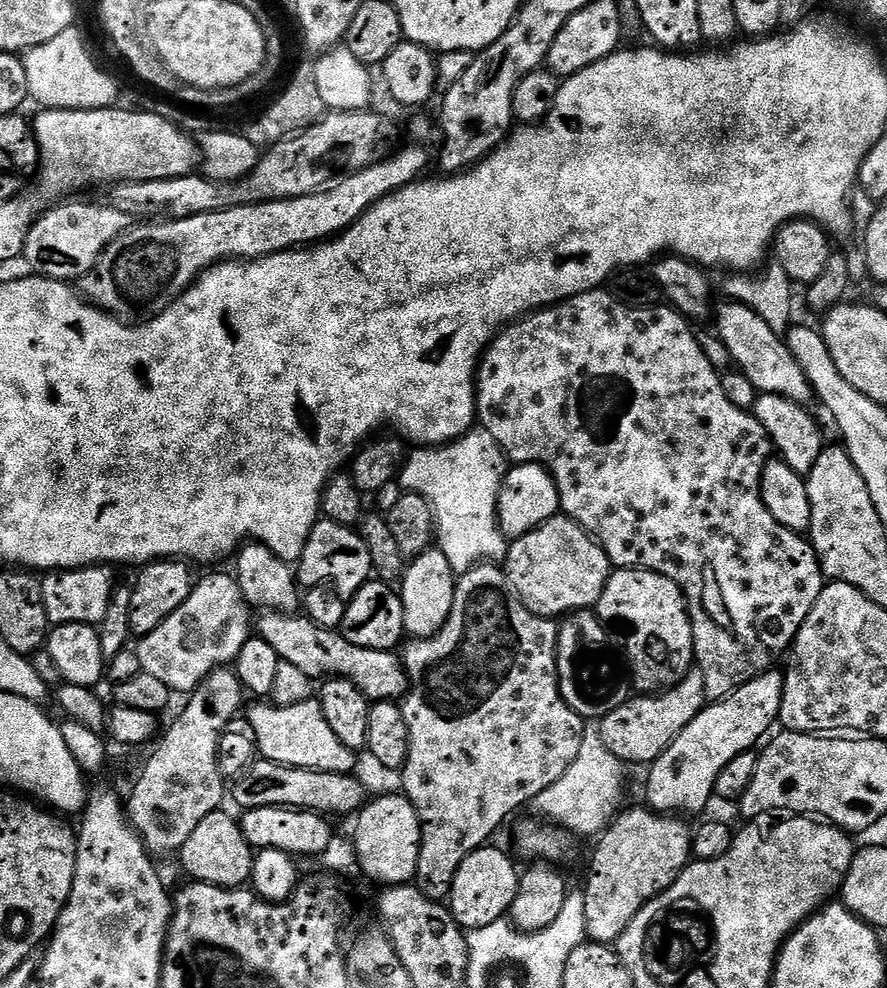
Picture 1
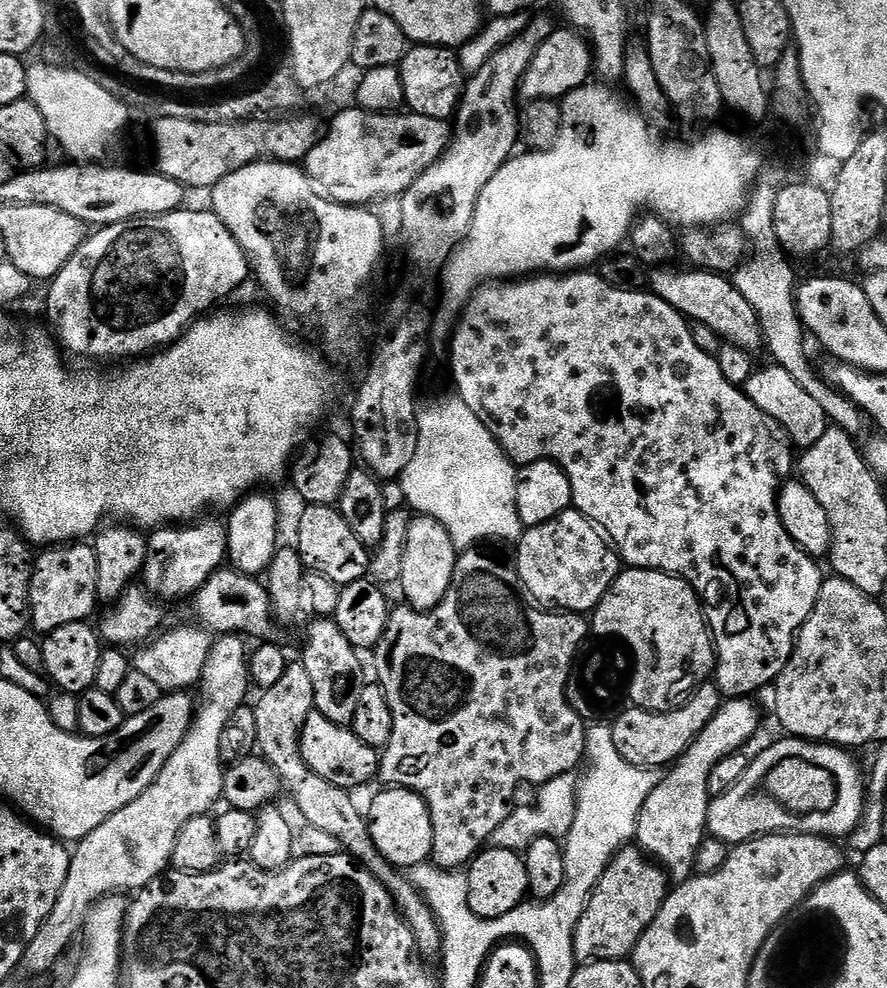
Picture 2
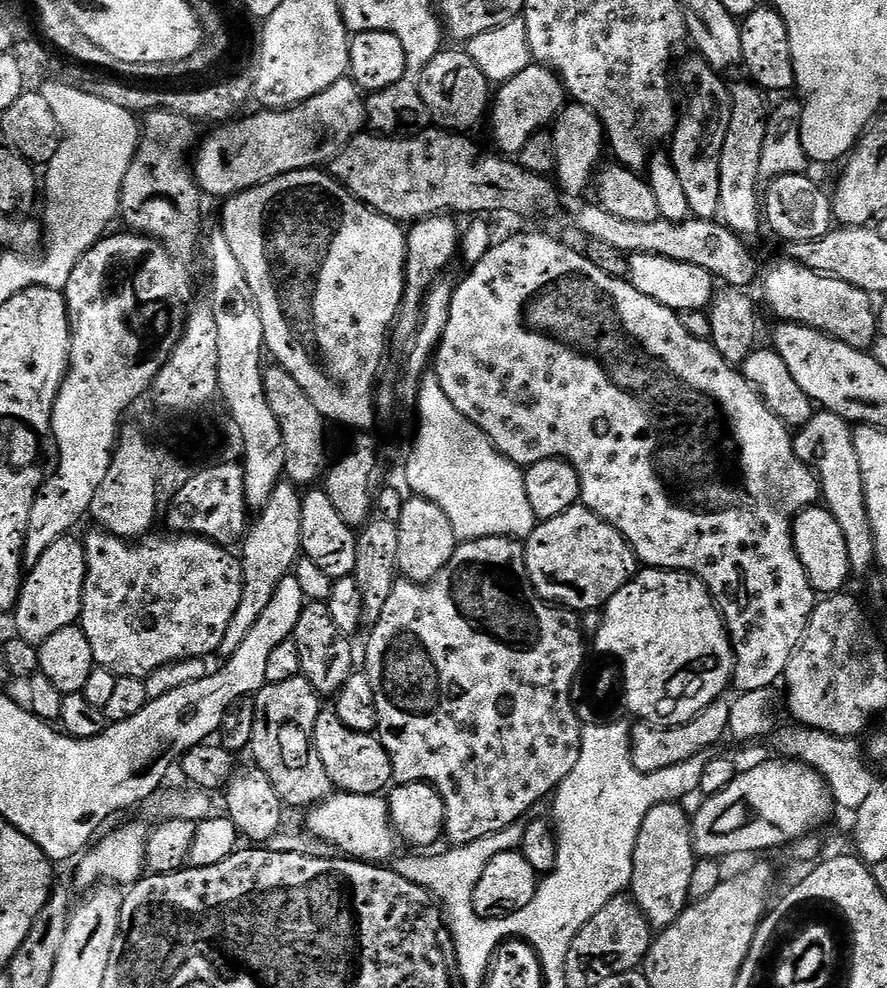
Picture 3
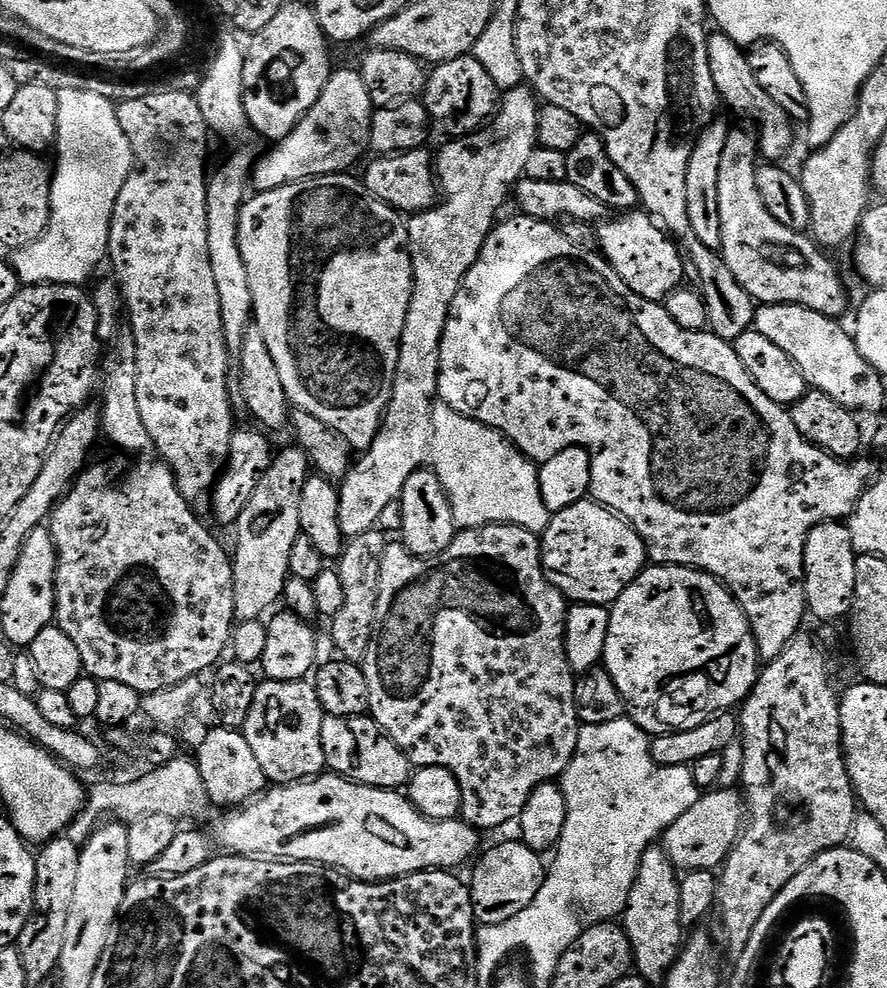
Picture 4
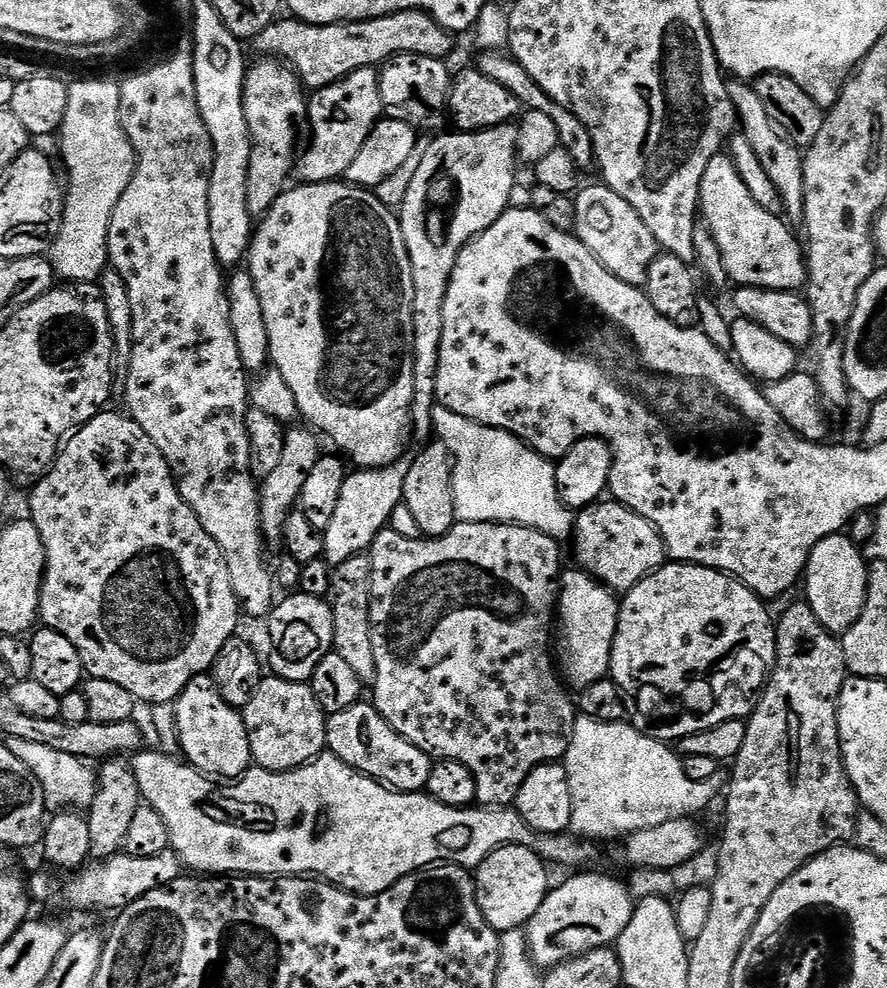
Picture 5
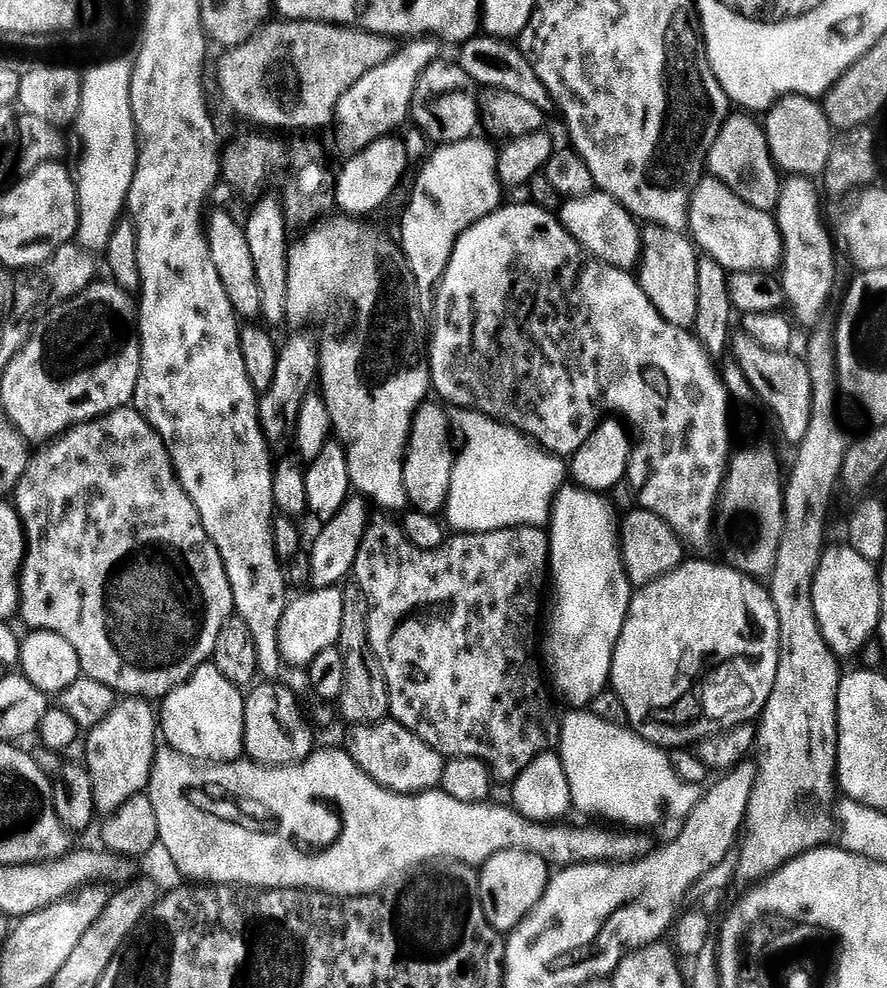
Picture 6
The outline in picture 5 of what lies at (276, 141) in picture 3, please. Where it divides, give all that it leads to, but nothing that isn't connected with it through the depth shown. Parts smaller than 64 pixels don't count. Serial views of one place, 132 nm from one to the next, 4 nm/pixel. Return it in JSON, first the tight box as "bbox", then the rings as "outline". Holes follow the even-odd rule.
{"bbox":[298,68,384,184],"outline":[[[363,68],[350,74],[345,80],[334,82],[329,88],[322,88],[311,93],[308,101],[308,123],[312,141],[303,149],[298,160],[299,179],[306,184],[321,184],[327,180],[340,180],[344,171],[354,162],[358,150],[362,150],[362,142],[371,134],[379,120],[384,116],[382,94],[380,93],[380,78],[376,68]]]}

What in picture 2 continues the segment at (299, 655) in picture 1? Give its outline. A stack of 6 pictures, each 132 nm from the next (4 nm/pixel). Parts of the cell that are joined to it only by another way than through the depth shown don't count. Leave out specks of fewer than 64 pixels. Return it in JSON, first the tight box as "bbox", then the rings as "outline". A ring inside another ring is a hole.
{"bbox":[194,570,274,638],"outline":[[[218,570],[212,577],[199,588],[194,596],[196,602],[195,619],[203,627],[213,634],[243,634],[245,637],[260,636],[256,638],[268,638],[274,625],[274,613],[272,611],[272,600],[268,597],[267,587],[257,577],[247,576],[245,572],[235,570]]]}

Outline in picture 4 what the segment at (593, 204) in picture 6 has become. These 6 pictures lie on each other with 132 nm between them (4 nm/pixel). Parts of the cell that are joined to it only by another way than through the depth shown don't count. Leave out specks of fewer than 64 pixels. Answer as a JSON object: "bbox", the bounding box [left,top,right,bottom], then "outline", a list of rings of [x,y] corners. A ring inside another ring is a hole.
{"bbox":[598,210,685,302],"outline":[[[632,210],[615,218],[617,220],[609,219],[598,228],[598,248],[604,259],[634,294],[657,302],[667,300],[670,293],[685,283],[683,255],[677,241],[643,211]]]}

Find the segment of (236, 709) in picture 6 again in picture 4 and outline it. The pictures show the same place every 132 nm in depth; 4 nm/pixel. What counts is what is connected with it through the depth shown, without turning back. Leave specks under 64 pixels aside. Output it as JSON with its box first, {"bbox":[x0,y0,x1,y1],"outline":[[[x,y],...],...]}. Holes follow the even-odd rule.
{"bbox":[194,726,270,806],"outline":[[[216,726],[201,742],[200,753],[195,753],[194,759],[200,768],[209,801],[213,805],[243,806],[257,799],[269,787],[270,781],[258,763],[250,742],[246,742],[243,731]]]}

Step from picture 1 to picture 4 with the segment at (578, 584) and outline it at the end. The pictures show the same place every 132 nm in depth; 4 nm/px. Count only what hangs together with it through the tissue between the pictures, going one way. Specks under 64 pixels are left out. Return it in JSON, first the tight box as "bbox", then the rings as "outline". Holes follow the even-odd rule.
{"bbox":[540,498,649,606],"outline":[[[585,498],[574,506],[566,506],[566,510],[555,513],[549,519],[548,529],[542,533],[540,542],[540,563],[544,565],[549,582],[569,601],[610,606],[640,577],[649,558],[644,539],[637,534],[633,524],[629,524],[617,512],[612,512],[605,504]]]}

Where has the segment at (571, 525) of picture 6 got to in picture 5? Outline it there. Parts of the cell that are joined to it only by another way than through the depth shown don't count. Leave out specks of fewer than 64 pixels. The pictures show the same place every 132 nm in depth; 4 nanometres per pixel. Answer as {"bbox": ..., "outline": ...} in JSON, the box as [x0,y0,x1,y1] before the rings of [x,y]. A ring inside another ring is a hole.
{"bbox":[554,571,620,690],"outline":[[[565,571],[560,578],[558,601],[560,641],[557,644],[555,641],[554,648],[558,653],[558,668],[563,679],[573,689],[579,690],[590,686],[590,682],[598,682],[609,675],[612,666],[612,647],[620,613],[620,600],[617,593],[594,579],[591,572],[576,571],[580,572]]]}

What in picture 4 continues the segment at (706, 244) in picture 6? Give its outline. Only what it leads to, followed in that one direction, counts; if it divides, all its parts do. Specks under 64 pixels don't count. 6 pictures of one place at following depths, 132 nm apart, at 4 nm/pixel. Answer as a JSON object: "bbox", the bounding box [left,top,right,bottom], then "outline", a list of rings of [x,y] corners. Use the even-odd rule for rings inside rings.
{"bbox":[718,131,848,318],"outline":[[[729,131],[726,150],[722,150],[722,167],[718,173],[718,202],[722,209],[722,246],[719,251],[726,266],[730,266],[730,272],[752,295],[757,305],[797,304],[833,318],[843,317],[843,312],[848,308],[848,292],[844,289],[835,266],[824,257],[827,255],[820,245],[811,235],[790,230],[790,226],[782,226],[782,222],[778,222],[778,218],[774,218],[774,214],[766,210],[766,202],[762,202],[756,177],[758,140],[751,131],[748,132]]]}

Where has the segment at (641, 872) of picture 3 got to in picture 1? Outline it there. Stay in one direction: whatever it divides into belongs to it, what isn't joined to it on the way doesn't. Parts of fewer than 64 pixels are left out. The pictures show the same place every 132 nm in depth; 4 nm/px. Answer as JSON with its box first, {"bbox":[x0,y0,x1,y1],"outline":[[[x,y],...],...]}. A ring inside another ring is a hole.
{"bbox":[647,670,784,814],"outline":[[[769,670],[737,688],[723,700],[709,703],[647,769],[647,807],[661,814],[700,812],[716,796],[716,779],[738,754],[753,751],[780,718],[784,674]]]}

